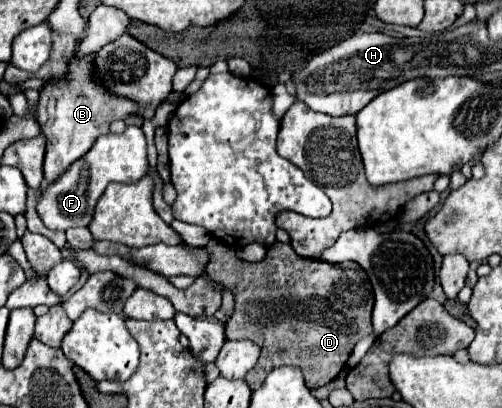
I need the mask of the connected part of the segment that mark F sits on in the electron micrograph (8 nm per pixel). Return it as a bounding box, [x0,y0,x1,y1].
[36,126,146,232]

